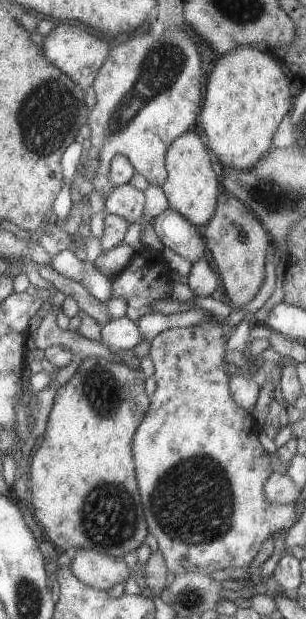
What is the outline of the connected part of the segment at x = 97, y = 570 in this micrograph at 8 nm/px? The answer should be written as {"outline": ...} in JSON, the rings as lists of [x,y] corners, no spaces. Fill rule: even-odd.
{"outline":[[[95,550],[71,552],[72,572],[83,584],[107,591],[114,585],[130,582],[131,571],[123,558],[114,558]]]}

